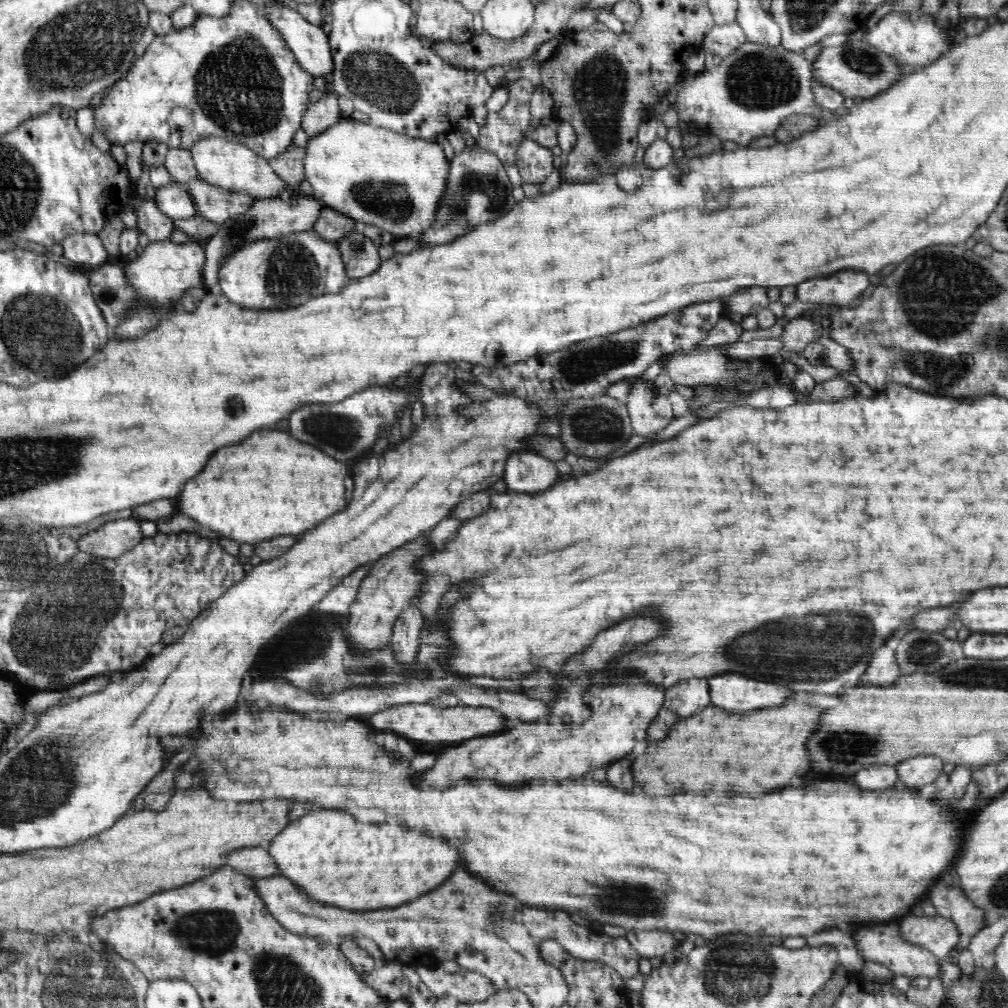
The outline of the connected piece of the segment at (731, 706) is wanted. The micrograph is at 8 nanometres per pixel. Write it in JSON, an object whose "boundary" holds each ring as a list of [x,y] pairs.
{"boundary":[[[737,671],[719,673],[707,681],[711,704],[726,712],[780,706],[794,692],[788,690],[790,686],[770,681],[750,680],[740,676]]]}

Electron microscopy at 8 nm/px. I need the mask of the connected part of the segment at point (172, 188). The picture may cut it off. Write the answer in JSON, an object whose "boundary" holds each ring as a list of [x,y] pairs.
{"boundary":[[[179,184],[156,188],[154,200],[159,210],[170,218],[188,220],[191,216],[198,216],[190,194]]]}

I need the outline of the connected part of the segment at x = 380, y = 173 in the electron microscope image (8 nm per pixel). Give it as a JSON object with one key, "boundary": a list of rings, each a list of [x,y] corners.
{"boundary":[[[352,118],[340,119],[337,124],[310,139],[305,146],[304,175],[312,186],[312,198],[350,217],[360,226],[372,224],[388,231],[398,240],[428,232],[436,223],[434,220],[440,204],[448,192],[452,167],[437,142],[402,135]]]}

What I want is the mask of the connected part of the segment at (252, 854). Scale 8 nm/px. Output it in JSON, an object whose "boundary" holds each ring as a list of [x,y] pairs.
{"boundary":[[[258,846],[243,848],[228,858],[228,864],[238,873],[246,876],[266,878],[280,875],[274,859],[268,853],[268,847]]]}

